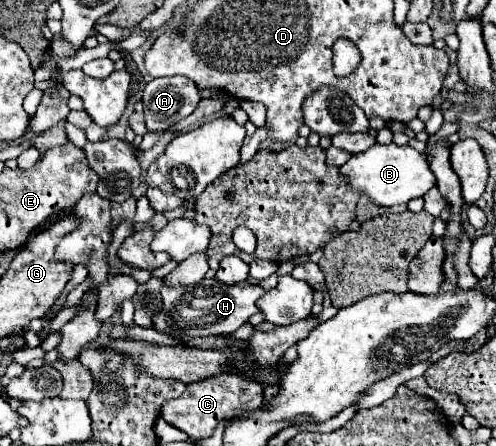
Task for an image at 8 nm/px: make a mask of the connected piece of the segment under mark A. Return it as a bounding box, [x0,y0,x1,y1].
[144,78,200,132]

